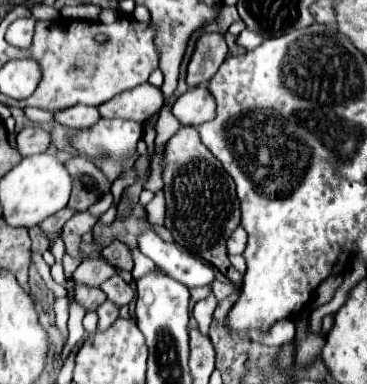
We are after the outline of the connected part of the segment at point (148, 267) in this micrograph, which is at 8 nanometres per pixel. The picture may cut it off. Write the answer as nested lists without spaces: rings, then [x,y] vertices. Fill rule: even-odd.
[[[138,248],[132,250],[132,258],[134,258],[134,270],[132,270],[132,276],[134,276],[134,278],[146,276],[146,274],[158,270],[158,266],[156,266],[150,258],[146,258]]]

